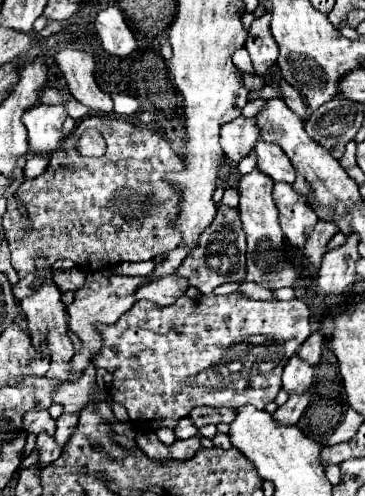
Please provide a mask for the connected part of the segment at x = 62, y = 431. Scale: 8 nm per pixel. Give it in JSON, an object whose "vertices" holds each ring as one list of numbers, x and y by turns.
{"vertices":[[64,412,58,418,58,428,56,428,56,434,54,434,58,444,66,444,68,442,68,438,70,438,70,434,72,434,76,424,78,424,78,414,66,414]]}

